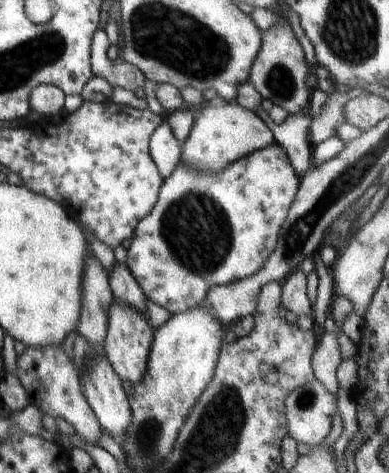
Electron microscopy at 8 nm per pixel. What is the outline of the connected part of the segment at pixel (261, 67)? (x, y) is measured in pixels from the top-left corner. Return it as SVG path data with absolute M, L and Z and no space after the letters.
M279 16L269 30L262 35L261 48L254 60L249 80L254 88L274 105L286 110L289 114L308 110L311 92L306 87L308 64L300 42L292 31L289 20Z

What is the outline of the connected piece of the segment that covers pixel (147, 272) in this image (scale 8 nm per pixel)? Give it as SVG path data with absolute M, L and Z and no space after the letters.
M276 142L216 174L197 171L180 160L170 177L163 180L156 205L135 229L125 266L148 302L164 308L171 316L199 306L211 289L243 280L265 266L300 184L286 152Z

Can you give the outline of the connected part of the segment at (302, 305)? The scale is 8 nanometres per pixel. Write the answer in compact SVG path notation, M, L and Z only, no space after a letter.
M308 267L298 268L281 283L281 304L298 317L314 314L307 296L307 275Z

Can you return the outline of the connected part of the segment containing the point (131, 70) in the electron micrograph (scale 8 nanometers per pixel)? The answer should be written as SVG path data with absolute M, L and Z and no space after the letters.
M98 28L91 43L91 68L93 74L106 79L113 88L120 87L135 92L143 89L147 79L136 66L123 60L107 58L108 36Z

